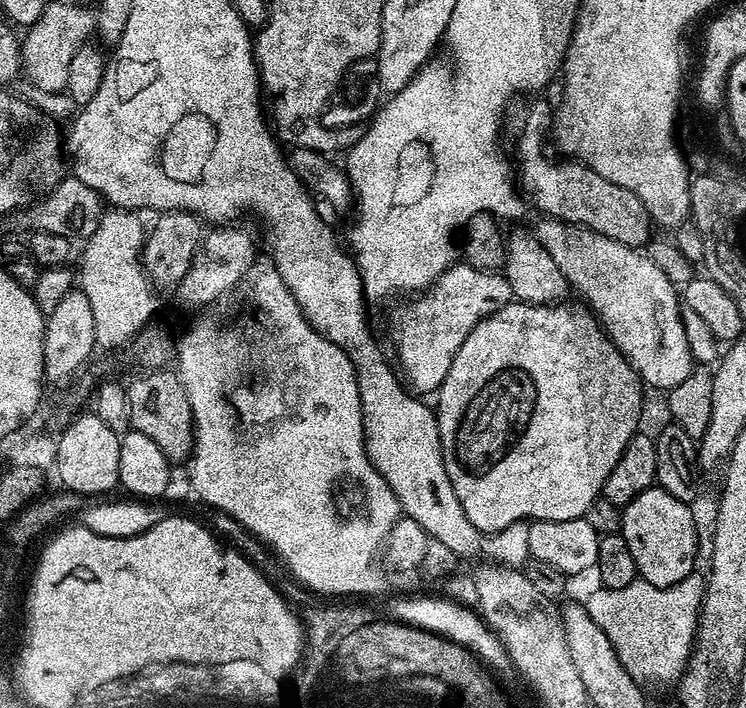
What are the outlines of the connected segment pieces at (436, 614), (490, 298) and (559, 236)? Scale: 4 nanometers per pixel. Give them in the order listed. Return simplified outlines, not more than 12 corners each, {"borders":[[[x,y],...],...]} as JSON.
{"borders":[[[391,595],[389,619],[471,650],[501,683],[518,673],[477,611],[446,596]],[[457,262],[392,316],[403,379],[435,393],[510,282]],[[534,235],[649,389],[692,372],[677,285],[647,254]]]}

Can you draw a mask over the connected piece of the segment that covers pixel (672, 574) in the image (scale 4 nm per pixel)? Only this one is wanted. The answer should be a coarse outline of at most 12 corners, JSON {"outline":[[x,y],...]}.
{"outline":[[659,486],[623,505],[639,579],[697,571],[692,510]]}

